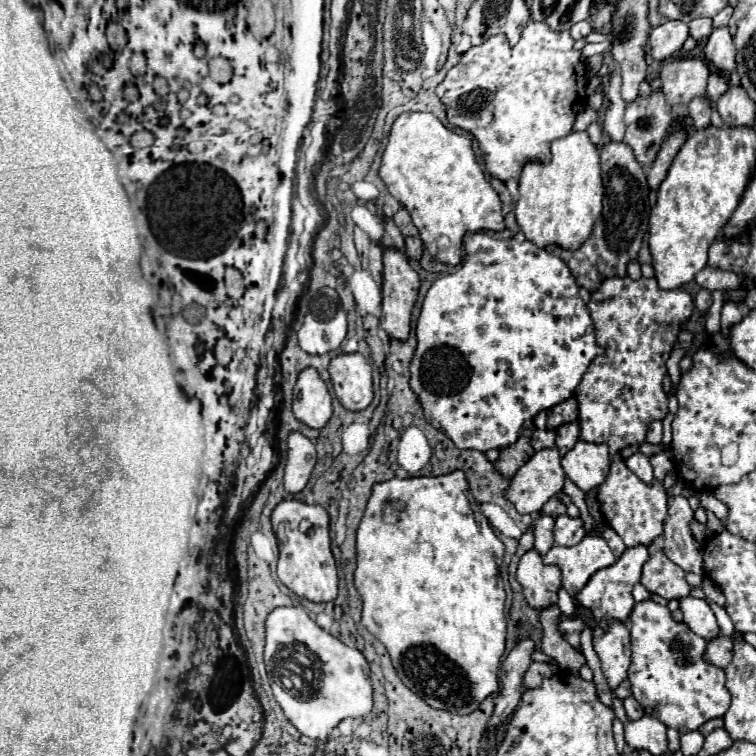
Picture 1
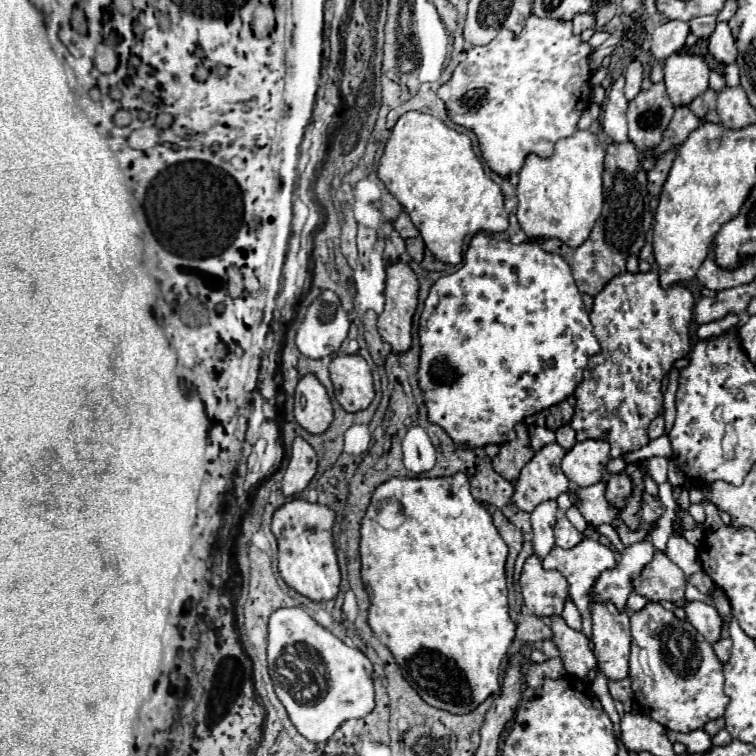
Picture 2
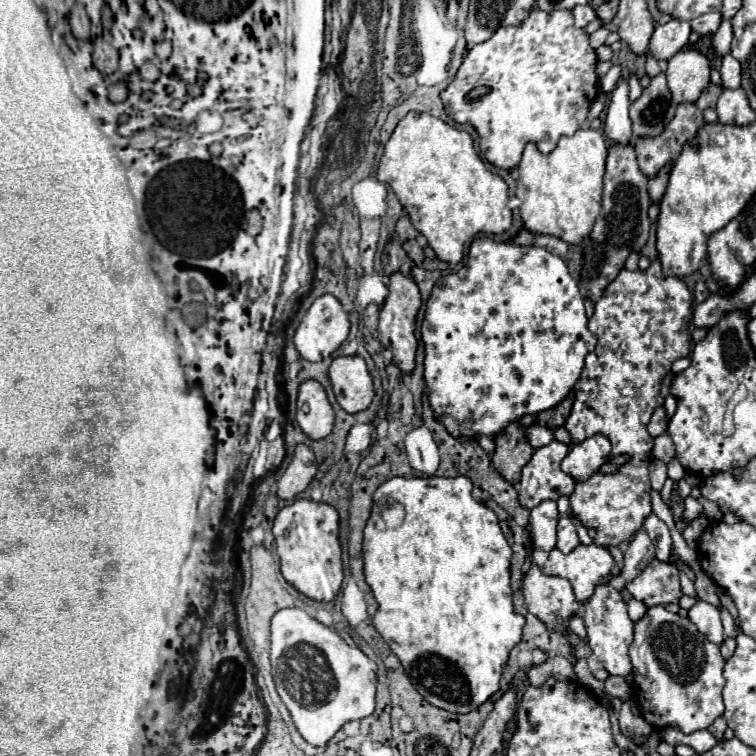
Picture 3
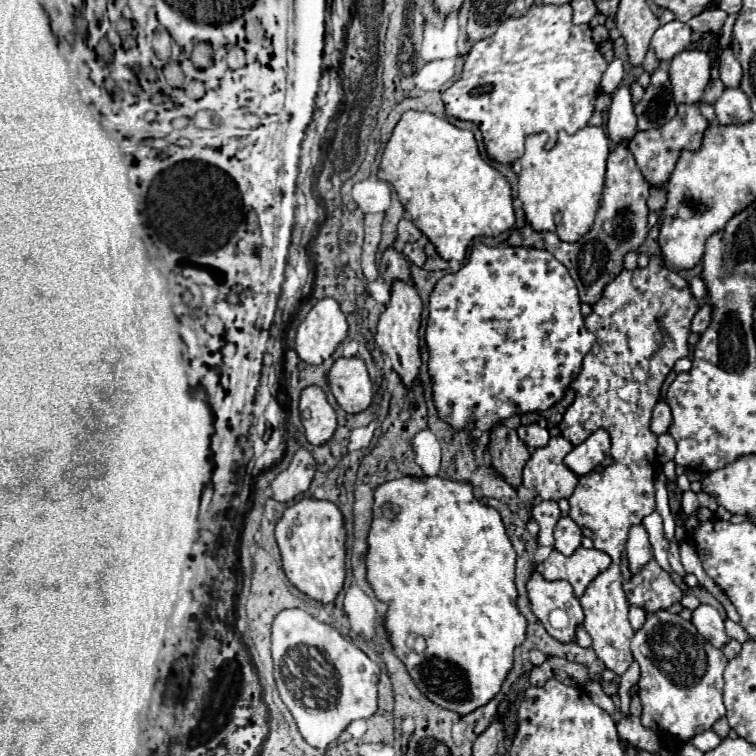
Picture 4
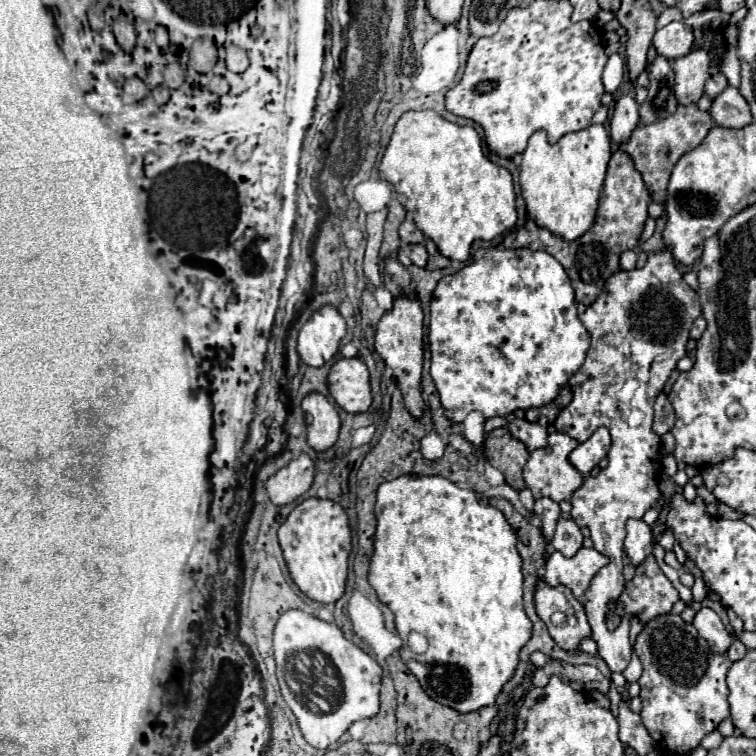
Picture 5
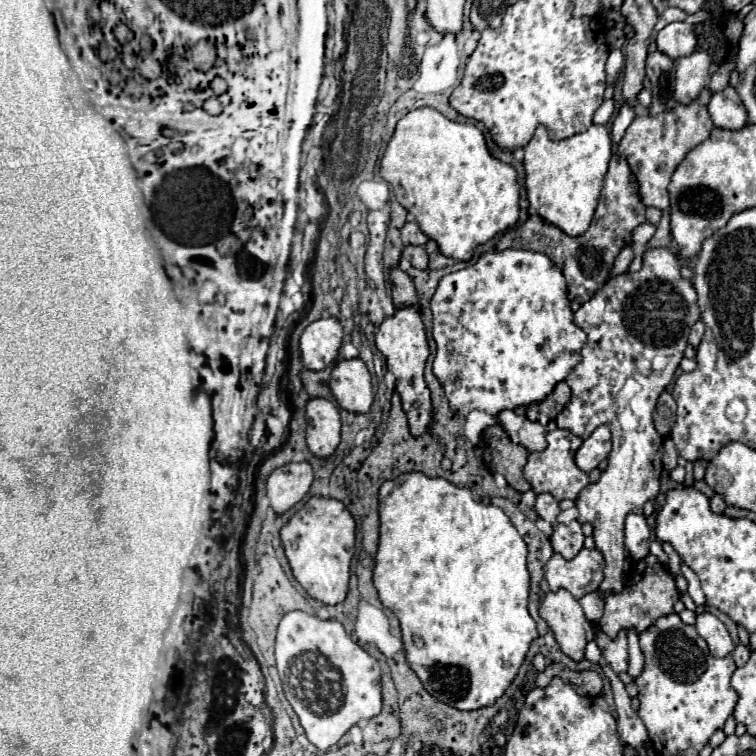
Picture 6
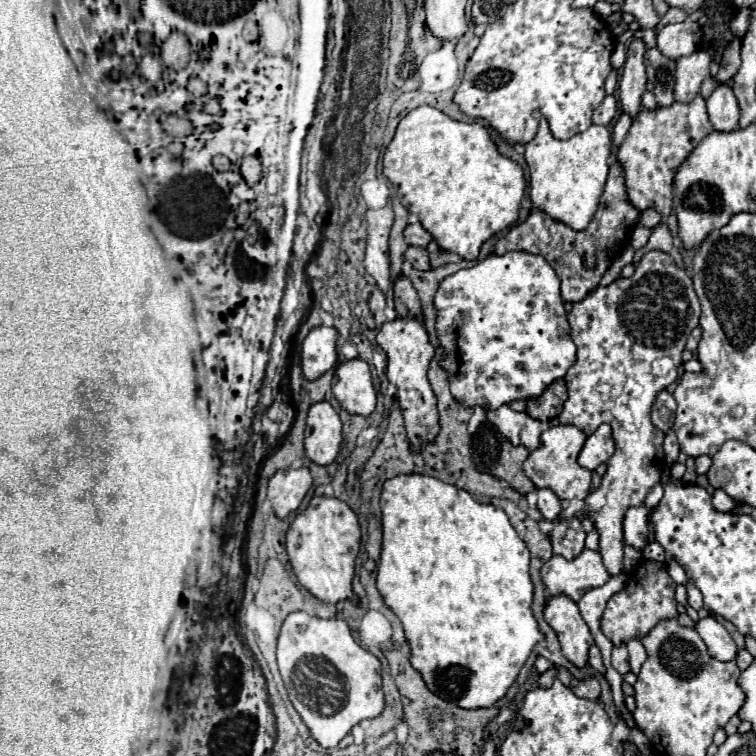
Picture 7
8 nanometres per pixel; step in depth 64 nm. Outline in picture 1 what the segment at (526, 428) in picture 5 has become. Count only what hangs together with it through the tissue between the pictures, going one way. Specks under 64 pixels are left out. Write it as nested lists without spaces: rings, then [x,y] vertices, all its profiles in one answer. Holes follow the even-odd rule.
[[[534,430],[532,434],[532,448],[542,450],[542,448],[554,448],[554,430]]]

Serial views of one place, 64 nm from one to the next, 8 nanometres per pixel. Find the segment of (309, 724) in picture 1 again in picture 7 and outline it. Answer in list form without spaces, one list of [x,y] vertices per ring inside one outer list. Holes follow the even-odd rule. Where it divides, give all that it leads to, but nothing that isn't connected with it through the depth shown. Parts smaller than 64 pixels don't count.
[[[306,612],[288,614],[280,628],[276,656],[288,698],[322,748],[336,748],[352,726],[382,712],[380,660],[354,642],[344,620],[322,620]]]

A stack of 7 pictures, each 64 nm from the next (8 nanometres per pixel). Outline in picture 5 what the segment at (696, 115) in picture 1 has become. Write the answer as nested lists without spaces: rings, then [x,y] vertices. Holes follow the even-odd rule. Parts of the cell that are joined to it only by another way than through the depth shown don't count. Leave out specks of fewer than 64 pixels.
[[[716,74],[716,76],[712,76],[712,78],[708,80],[708,84],[706,84],[706,96],[708,96],[710,100],[714,100],[726,86],[728,86],[728,82],[726,82],[724,74]]]

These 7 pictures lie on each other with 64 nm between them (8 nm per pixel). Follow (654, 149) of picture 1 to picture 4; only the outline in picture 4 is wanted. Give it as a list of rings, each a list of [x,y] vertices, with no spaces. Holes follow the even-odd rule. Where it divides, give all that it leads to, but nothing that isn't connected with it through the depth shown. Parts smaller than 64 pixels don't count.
[[[658,68],[652,74],[652,82],[646,88],[642,100],[634,106],[638,118],[638,130],[652,130],[664,126],[676,114],[676,102],[672,98],[672,86],[666,68]]]

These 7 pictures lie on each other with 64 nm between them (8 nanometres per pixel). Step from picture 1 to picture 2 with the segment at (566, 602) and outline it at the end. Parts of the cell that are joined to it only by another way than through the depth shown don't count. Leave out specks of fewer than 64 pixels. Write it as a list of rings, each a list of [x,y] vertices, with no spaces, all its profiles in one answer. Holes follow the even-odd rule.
[[[566,598],[566,602],[564,602],[562,618],[566,620],[566,624],[568,624],[570,628],[574,628],[574,630],[578,630],[578,632],[582,630],[582,624],[580,624],[580,612],[578,612],[578,608],[572,604],[570,598]]]

